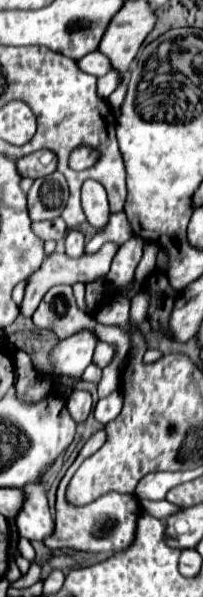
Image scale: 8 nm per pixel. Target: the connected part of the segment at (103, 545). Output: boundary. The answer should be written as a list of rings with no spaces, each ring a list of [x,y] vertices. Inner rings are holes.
[[[96,431],[88,441],[86,445],[82,447],[82,451],[78,453],[76,461],[68,467],[66,475],[62,477],[60,485],[58,485],[58,493],[56,493],[56,529],[54,533],[44,539],[44,543],[50,547],[50,549],[62,549],[62,547],[68,547],[68,549],[76,549],[76,551],[90,551],[90,553],[120,553],[120,551],[126,551],[128,547],[132,547],[134,539],[136,539],[136,521],[138,517],[142,515],[142,507],[140,507],[140,501],[136,499],[136,495],[124,495],[124,493],[108,493],[108,495],[102,495],[100,499],[84,505],[84,507],[72,507],[66,503],[64,499],[64,493],[66,493],[66,485],[68,481],[72,479],[74,471],[78,469],[78,465],[84,461],[84,457],[92,455],[92,449],[100,449],[106,441],[106,431]]]

